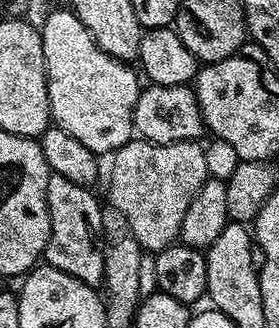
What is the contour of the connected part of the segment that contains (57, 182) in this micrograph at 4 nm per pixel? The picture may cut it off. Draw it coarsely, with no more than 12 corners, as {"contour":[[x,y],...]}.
{"contour":[[50,173],[43,258],[80,282],[103,282],[102,203]]}

